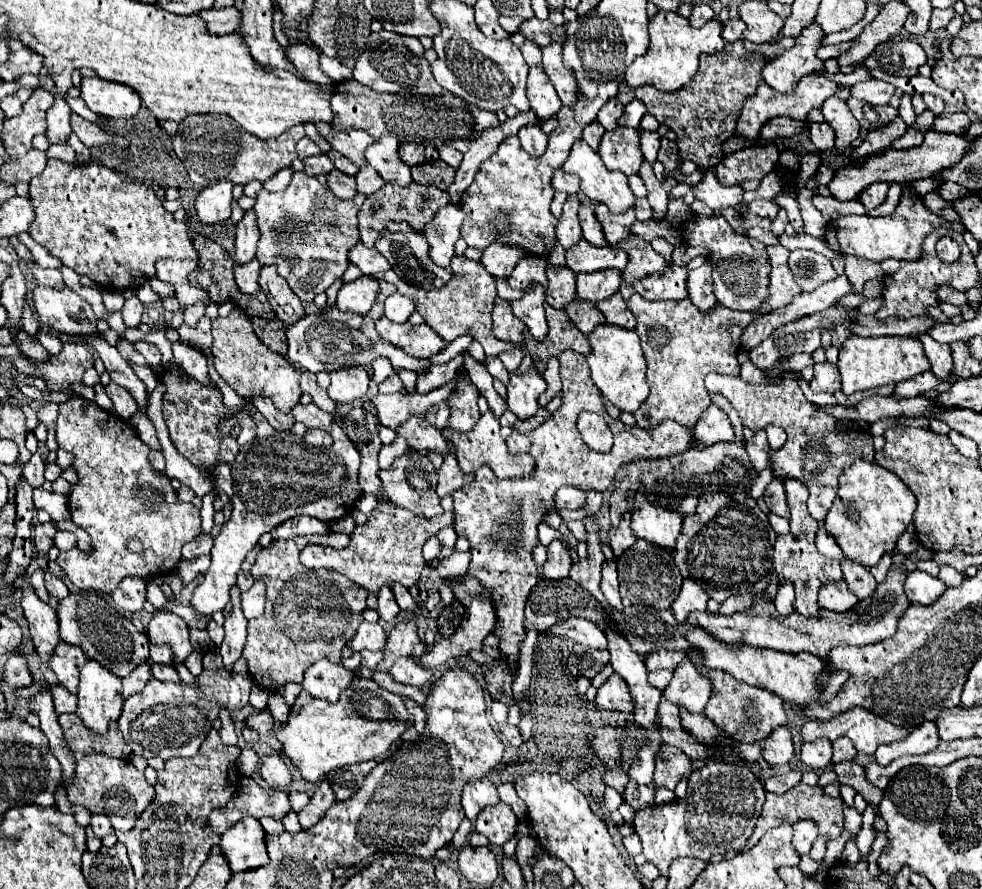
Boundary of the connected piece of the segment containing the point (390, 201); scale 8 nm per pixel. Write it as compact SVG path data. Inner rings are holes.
M386 183L380 191L376 191L374 195L370 195L364 201L364 205L360 207L360 211L358 211L360 241L366 247L374 247L374 243L384 237L384 233L388 231L388 223L392 223L392 221L406 221L414 231L422 233L424 227L428 223L432 223L432 219L438 213L438 209L444 207L446 203L448 203L448 197L440 189L426 187L426 185L416 185L416 183L410 183L408 187Z

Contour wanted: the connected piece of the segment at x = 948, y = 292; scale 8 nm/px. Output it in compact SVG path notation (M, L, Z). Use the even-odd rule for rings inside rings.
M942 287L938 289L938 299L940 301L946 301L946 303L952 303L952 305L964 305L966 303L966 295L956 291L956 289L950 289L950 287Z

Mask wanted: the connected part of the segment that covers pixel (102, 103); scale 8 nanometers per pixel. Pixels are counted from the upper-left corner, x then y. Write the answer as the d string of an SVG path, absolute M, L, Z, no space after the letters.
M82 77L80 97L88 109L112 119L134 117L142 107L142 101L134 89L128 85L104 81L100 77Z

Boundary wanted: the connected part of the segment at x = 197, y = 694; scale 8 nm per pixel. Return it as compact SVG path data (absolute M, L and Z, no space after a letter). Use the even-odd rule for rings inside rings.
M210 649L202 653L202 675L194 685L182 681L162 683L152 677L140 693L124 701L118 727L126 743L140 757L160 757L164 761L172 757L194 757L218 719L220 709L226 707L232 711L248 705L252 686L248 675L226 673L226 669L222 669L222 655Z

